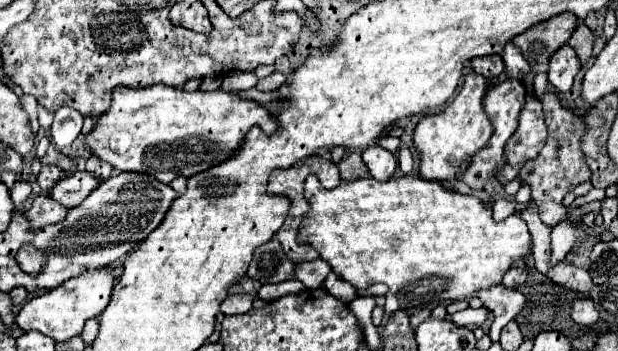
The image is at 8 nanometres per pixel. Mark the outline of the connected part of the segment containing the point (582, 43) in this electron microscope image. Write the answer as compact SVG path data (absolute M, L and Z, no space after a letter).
M579 21L573 37L569 39L569 45L577 51L577 57L579 57L581 65L589 61L591 51L593 51L593 33L591 33L591 29L583 21Z

